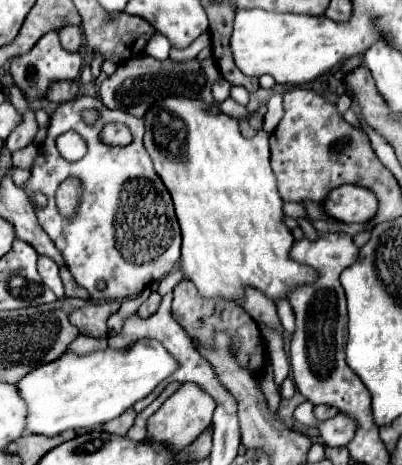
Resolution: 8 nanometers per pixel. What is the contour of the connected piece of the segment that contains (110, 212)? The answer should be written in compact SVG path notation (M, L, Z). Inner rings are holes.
M77 96L75 100L61 102L59 108L51 114L51 126L47 138L39 146L31 166L31 176L21 186L31 200L35 192L43 192L47 196L47 206L33 206L39 224L63 254L67 268L77 284L83 286L93 300L125 300L137 296L151 282L161 280L179 262L181 256L181 232L173 202L163 180L153 170L149 154L145 152L143 134L145 126L141 118L105 108L99 98ZM85 108L99 110L101 120L93 126L87 126L81 120L81 110ZM113 122L125 124L131 130L131 144L111 146L101 140L103 126ZM67 130L79 132L89 146L89 152L79 162L63 160L55 148L55 138ZM69 176L79 178L83 184L81 206L73 220L63 220L55 208L55 190Z

